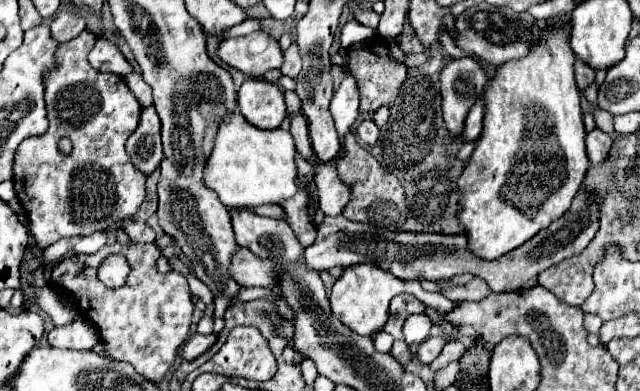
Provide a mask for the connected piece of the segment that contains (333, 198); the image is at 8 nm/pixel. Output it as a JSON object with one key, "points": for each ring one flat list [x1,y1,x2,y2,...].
{"points":[[335,161,325,163,315,171,315,183,319,187,321,211,329,217,341,215,349,203,349,187,337,177]]}

